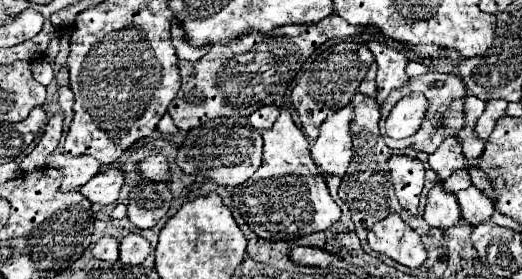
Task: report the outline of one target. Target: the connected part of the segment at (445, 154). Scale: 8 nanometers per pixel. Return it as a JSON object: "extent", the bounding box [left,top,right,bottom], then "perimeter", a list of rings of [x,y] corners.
{"extent":[429,136,471,180],"perimeter":[[[447,136],[441,146],[429,156],[429,164],[431,168],[437,172],[437,176],[441,180],[445,180],[449,174],[453,174],[455,170],[471,170],[471,166],[467,164],[467,158],[461,150],[461,144],[455,136]]]}

